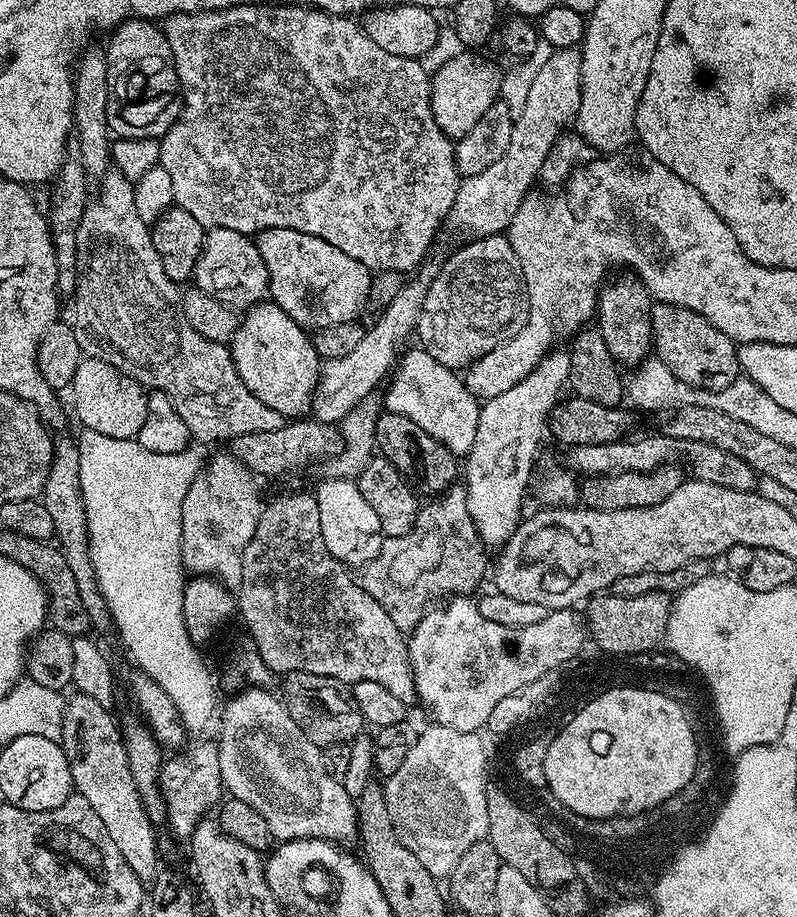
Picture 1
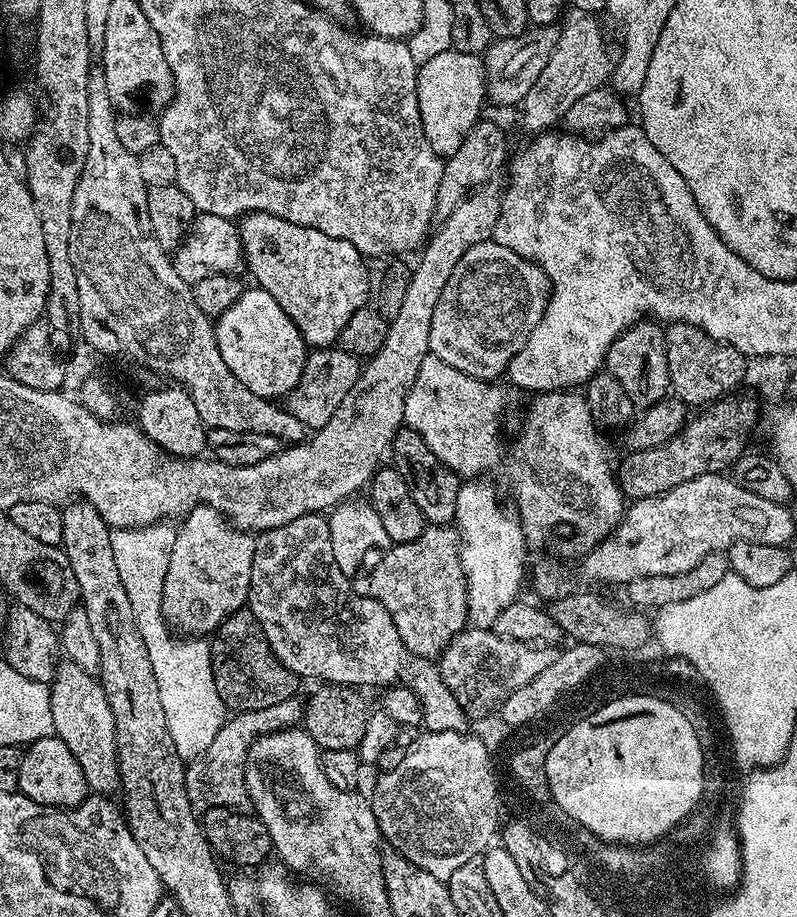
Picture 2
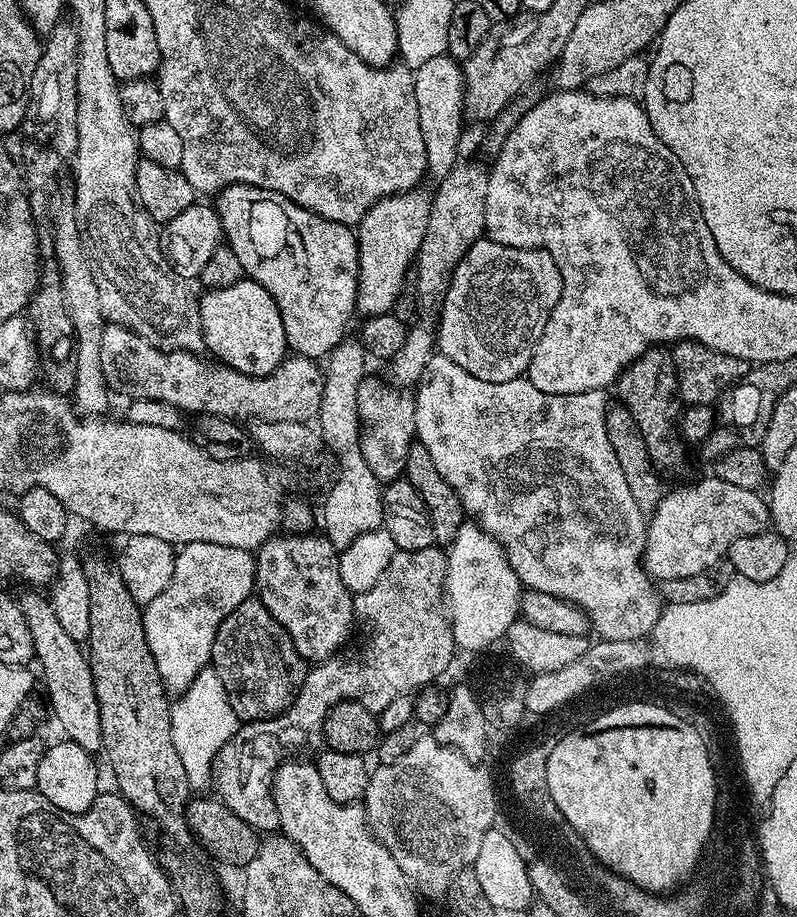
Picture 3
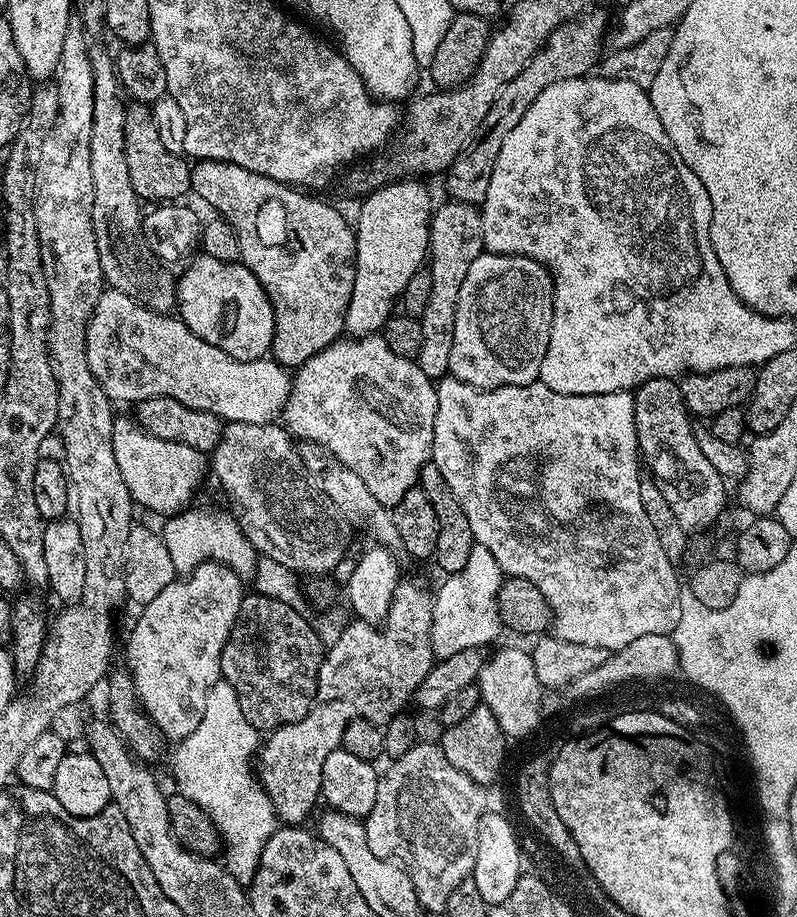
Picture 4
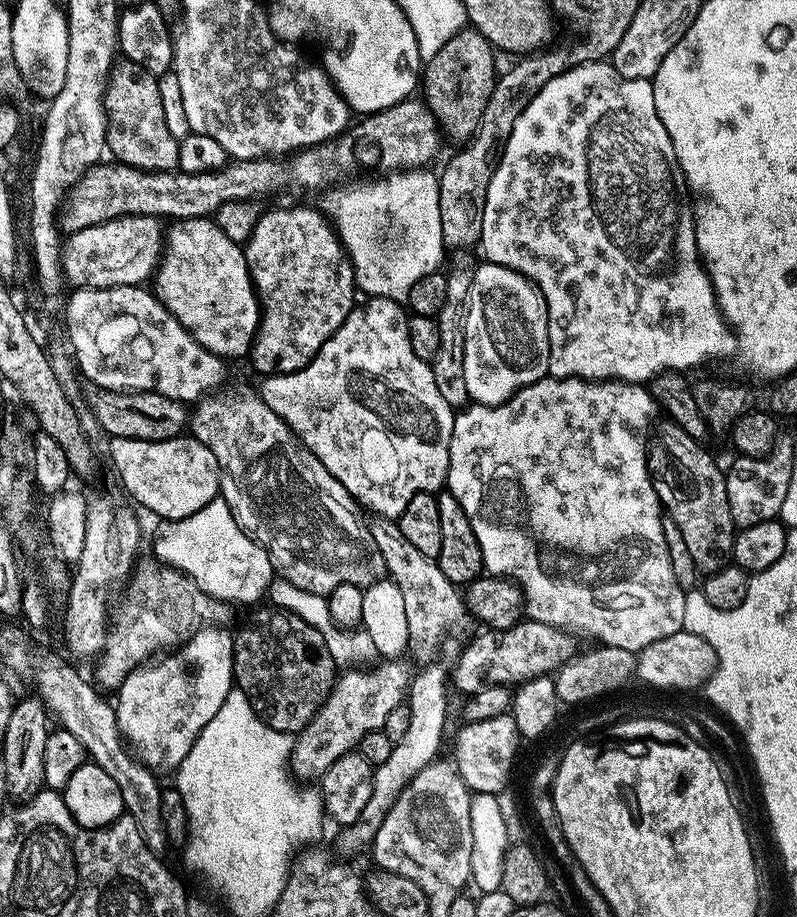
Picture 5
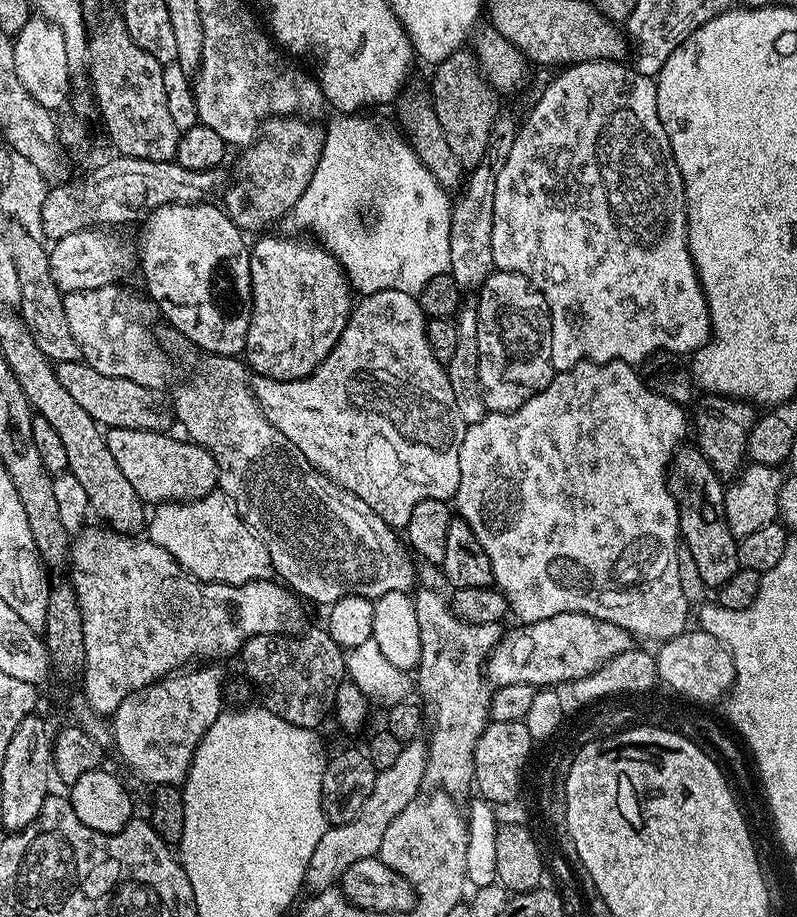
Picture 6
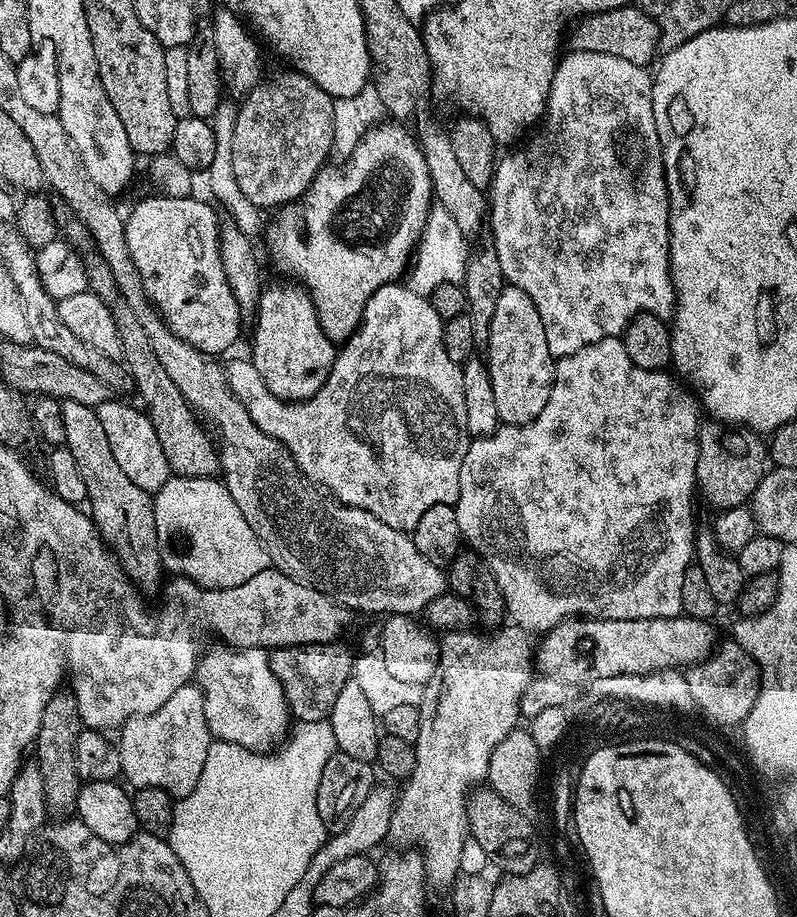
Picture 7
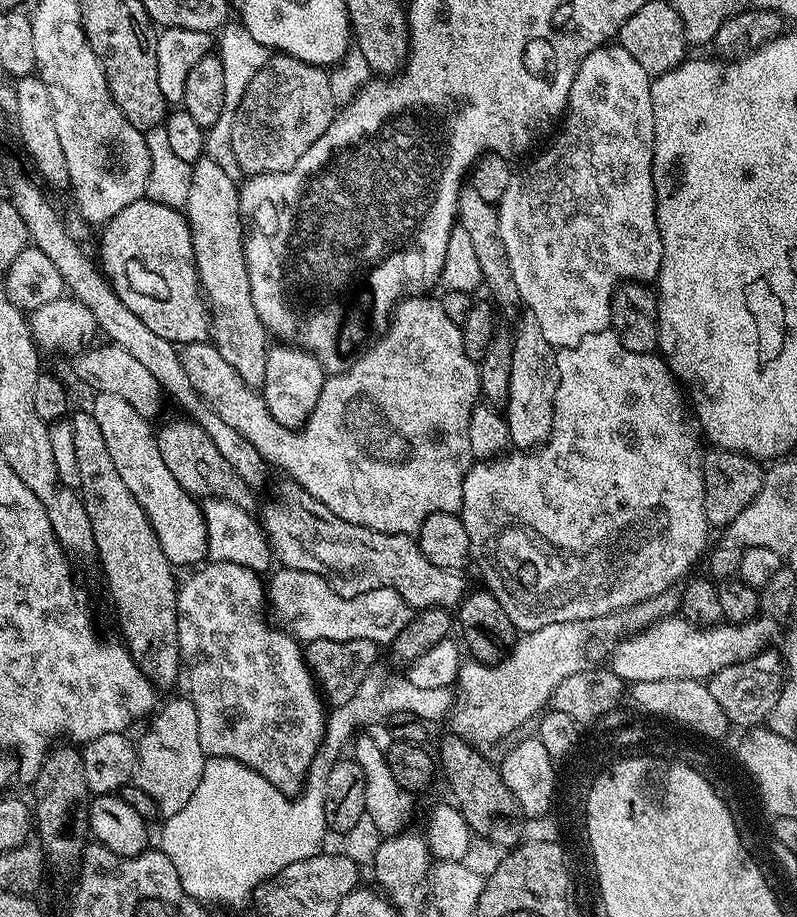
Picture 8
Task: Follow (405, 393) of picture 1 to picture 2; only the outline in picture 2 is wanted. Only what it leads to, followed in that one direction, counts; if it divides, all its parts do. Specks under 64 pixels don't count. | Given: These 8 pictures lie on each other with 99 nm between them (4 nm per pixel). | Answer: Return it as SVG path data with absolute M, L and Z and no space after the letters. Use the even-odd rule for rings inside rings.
M429 354L418 370L418 378L414 386L406 394L404 407L404 424L413 428L422 438L426 438L426 446L434 450L434 454L450 470L454 470L461 478L480 478L500 460L500 415L504 412L504 392L499 383L476 380L470 374L462 374L462 370L454 370L454 366L446 366L442 358Z

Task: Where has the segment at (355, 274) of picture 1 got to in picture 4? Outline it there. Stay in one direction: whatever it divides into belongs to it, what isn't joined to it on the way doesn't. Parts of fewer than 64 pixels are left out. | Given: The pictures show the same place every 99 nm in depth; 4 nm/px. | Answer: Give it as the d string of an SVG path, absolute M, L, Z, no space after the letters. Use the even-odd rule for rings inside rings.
M198 160L191 165L191 170L194 196L196 192L197 198L205 200L216 211L213 213L236 232L240 260L254 274L254 278L258 278L272 304L276 329L271 359L289 370L302 367L307 360L314 358L314 354L341 339L345 331L344 319L355 280L356 234L353 225L334 205L315 200L307 191L279 184L277 180L254 174L242 166L234 166L234 162Z

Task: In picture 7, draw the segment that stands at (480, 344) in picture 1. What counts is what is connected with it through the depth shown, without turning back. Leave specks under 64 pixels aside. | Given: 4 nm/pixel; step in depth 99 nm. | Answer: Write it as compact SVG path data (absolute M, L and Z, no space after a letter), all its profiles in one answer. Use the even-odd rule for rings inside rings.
M506 286L498 294L498 302L494 302L494 318L490 318L486 351L490 386L494 386L494 406L498 406L501 422L528 424L538 418L550 398L552 383L556 380L556 365L550 346L546 346L546 330L538 306L530 302L526 290Z

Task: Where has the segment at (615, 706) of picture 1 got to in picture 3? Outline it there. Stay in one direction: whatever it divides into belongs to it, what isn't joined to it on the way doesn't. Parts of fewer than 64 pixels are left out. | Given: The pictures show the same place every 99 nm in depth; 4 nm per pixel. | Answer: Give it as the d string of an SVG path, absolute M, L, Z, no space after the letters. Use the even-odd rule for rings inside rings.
M621 708L612 712L612 715L605 716L605 719L610 724L608 732L597 733L597 736L569 737L556 748L556 752L552 753L552 758L546 762L546 781L549 783L550 795L564 816L564 822L569 823L588 844L592 844L595 852L600 853L599 863L605 868L617 872L622 878L634 884L644 884L652 888L667 887L668 884L675 883L681 875L688 874L688 868L691 868L692 861L696 860L696 854L707 836L708 826L711 823L713 782L709 769L714 765L713 757L708 757L710 748L704 744L695 723L685 727L680 720L673 719L659 708Z

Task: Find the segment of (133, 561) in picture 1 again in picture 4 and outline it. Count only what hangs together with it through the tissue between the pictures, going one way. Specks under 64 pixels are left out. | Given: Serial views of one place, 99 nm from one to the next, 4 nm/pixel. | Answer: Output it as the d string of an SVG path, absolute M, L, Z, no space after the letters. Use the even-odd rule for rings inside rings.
M217 682L208 695L206 714L198 730L175 745L176 757L172 760L175 787L210 814L222 837L222 863L228 873L241 882L251 881L256 875L262 850L278 827L272 799L265 794L253 765L252 768L248 765L251 760L253 763L261 743L261 733L246 722L246 714L242 714L242 706L238 706L234 686Z

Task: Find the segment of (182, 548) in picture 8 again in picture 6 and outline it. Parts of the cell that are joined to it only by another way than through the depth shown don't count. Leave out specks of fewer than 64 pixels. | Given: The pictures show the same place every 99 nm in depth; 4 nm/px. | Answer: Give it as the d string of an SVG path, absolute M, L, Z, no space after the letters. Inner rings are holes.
M121 428L107 429L106 439L110 446L110 454L114 454L114 462L118 462L118 470L126 474L130 486L134 486L140 499L145 502L151 502L151 500L154 500L153 502L190 501L217 491L221 478L220 468L211 454L200 444L189 442L186 447L180 448L180 438L175 435L142 430L122 430Z

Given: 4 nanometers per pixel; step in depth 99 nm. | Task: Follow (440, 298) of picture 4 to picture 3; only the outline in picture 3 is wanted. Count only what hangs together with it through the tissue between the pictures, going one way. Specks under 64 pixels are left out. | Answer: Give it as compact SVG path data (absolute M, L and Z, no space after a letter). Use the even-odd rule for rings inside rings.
M457 163L443 181L435 185L431 193L429 221L423 235L421 248L416 254L414 276L416 288L414 295L421 305L429 304L432 310L439 309L448 292L452 272L460 260L470 250L475 240L485 235L484 211L486 210L486 186L489 169L480 164Z

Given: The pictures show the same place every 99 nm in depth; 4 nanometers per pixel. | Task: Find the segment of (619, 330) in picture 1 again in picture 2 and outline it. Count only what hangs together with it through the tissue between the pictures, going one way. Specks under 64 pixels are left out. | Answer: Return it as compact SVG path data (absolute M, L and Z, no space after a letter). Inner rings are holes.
M641 318L618 338L610 346L610 350L604 359L606 372L622 384L626 394L630 396L637 409L643 410L669 395L672 383L670 382L670 370L666 366L666 338L664 328L651 318Z

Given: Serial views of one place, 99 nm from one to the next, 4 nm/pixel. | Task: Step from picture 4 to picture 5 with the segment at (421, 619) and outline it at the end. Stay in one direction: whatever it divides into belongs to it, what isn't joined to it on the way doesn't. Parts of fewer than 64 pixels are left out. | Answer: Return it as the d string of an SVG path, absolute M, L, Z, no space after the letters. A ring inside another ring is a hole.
M388 658L380 663L384 664L378 665L377 668L368 668L365 672L362 670L363 667L356 666L351 670L341 671L337 675L336 684L332 687L329 696L325 698L323 706L316 711L314 718L295 737L290 757L290 772L297 781L299 779L319 781L320 777L326 774L326 770L330 770L330 766L334 766L338 758L353 751L366 734L381 731L386 717L389 716L390 710L394 710L394 706L405 703L410 683L410 671L408 672L407 666L400 664L404 662L396 658Z

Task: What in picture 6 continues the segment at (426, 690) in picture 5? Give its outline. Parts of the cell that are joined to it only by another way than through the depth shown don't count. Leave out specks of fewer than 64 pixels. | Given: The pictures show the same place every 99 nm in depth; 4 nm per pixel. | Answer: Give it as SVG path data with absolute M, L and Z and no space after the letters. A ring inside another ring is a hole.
M408 742L401 747L398 759L386 766L386 770L376 773L374 790L366 794L366 802L362 802L362 810L350 818L345 824L334 824L325 827L318 846L314 846L314 854L310 854L310 866L304 876L304 883L309 893L324 892L339 881L340 875L354 862L362 862L362 858L377 855L382 846L382 837L386 835L390 822L410 806L410 802L421 795L426 782L424 770L428 761L428 750L423 743Z

